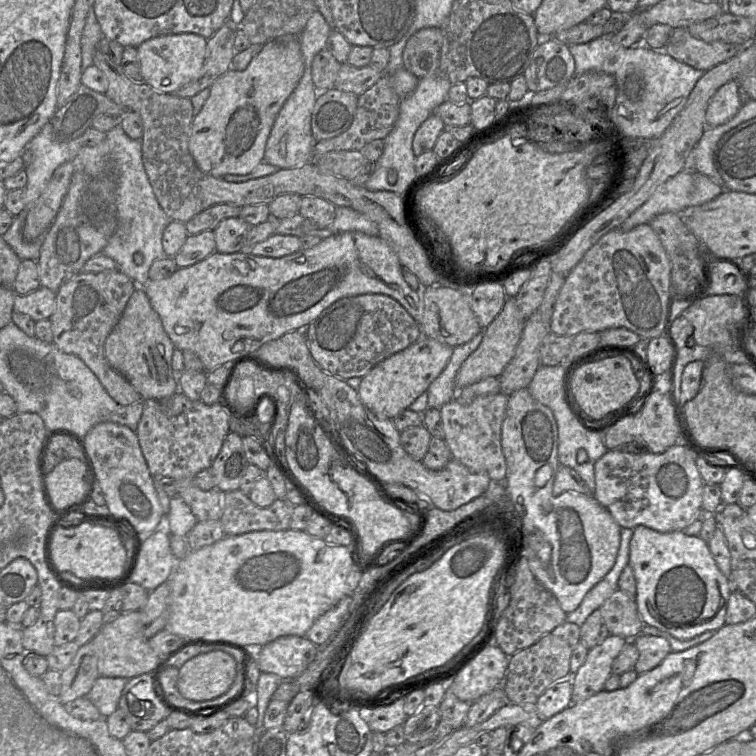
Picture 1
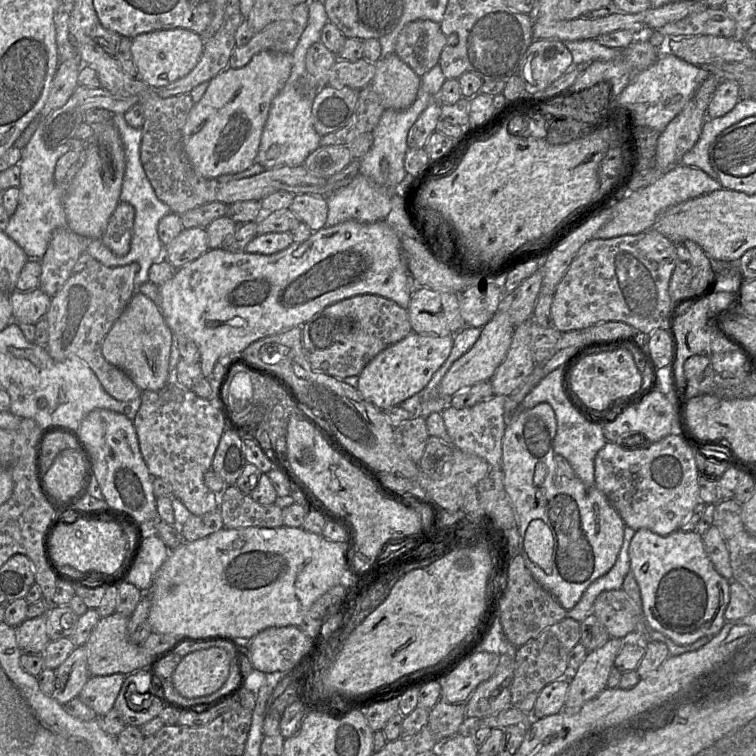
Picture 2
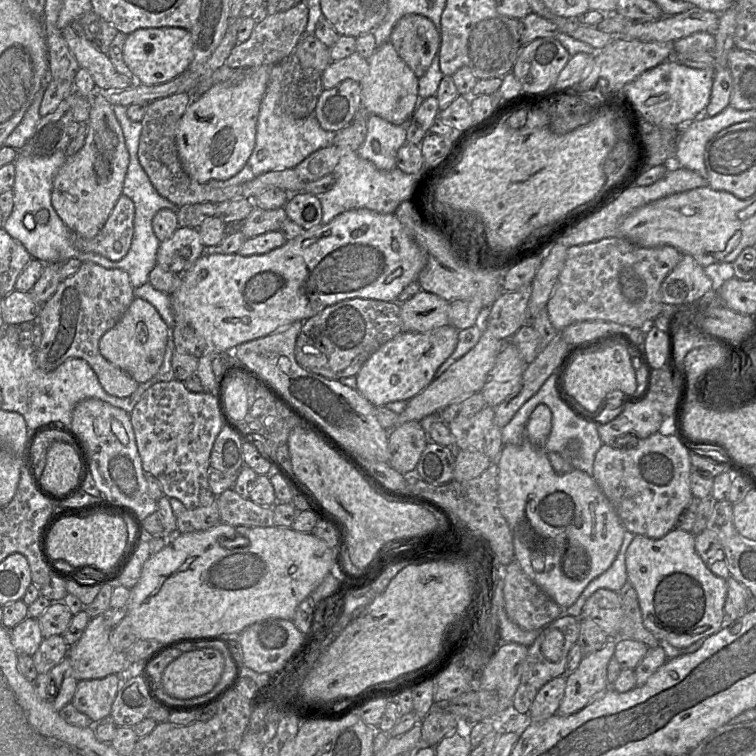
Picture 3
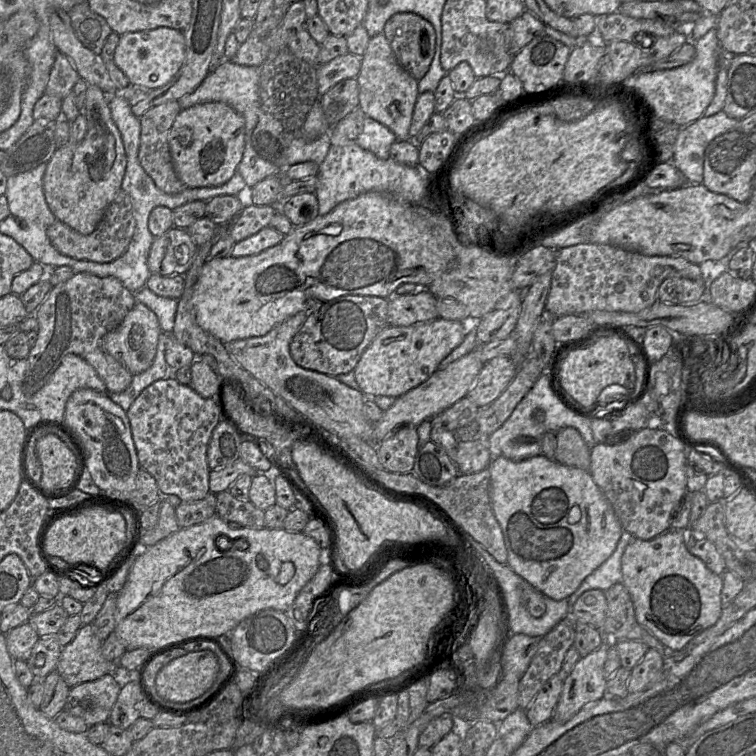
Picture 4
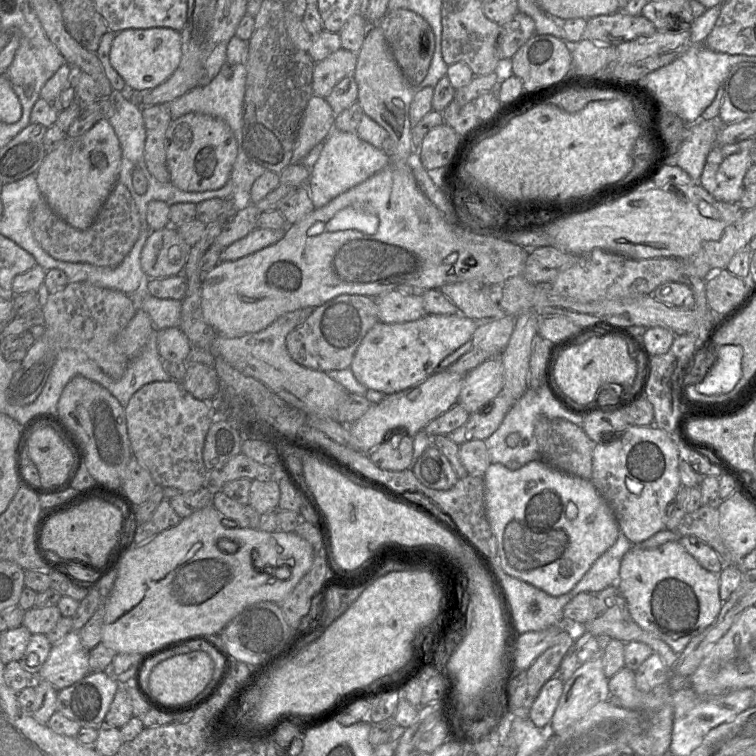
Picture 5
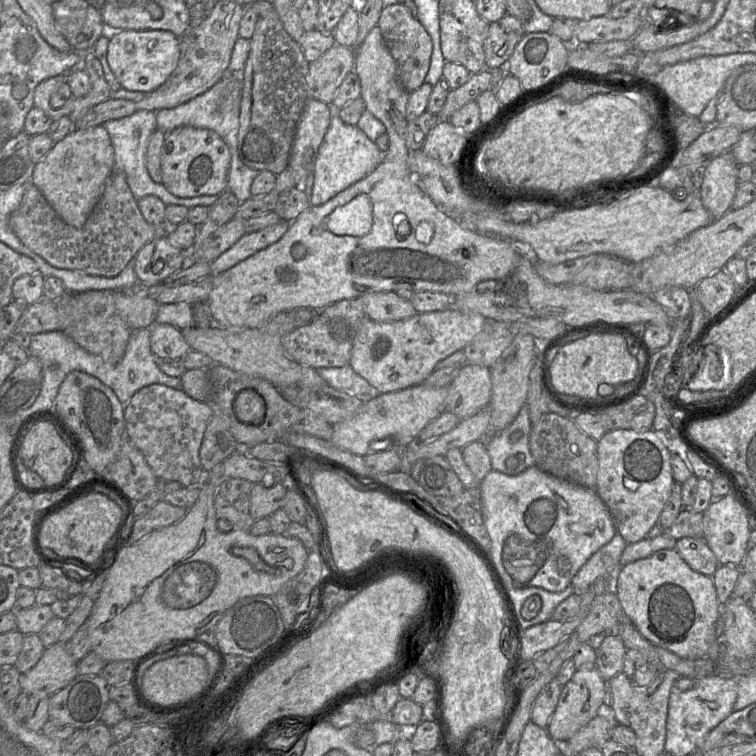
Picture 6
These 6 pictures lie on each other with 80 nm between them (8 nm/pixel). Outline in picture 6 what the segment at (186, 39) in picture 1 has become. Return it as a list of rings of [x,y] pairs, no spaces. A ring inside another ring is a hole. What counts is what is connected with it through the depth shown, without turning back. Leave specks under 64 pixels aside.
[[[114,30],[108,44],[107,61],[121,87],[151,92],[161,86],[177,67],[180,39],[167,30]]]

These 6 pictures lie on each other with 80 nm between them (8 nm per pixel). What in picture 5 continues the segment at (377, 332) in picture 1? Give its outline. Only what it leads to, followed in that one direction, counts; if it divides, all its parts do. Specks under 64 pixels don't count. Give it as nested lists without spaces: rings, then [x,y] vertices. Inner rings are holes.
[[[342,294],[313,309],[311,315],[286,337],[286,347],[298,364],[328,372],[349,368],[367,332],[379,322],[376,299]]]

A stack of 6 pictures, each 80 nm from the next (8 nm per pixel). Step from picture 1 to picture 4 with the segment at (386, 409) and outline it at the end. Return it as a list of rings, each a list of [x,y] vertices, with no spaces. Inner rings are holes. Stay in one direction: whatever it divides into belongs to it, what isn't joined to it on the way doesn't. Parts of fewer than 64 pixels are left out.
[[[441,317],[410,326],[388,326],[384,328],[365,349],[353,370],[360,391],[367,397],[383,395],[398,398],[402,396],[429,379],[438,369],[440,362],[463,342],[466,334],[467,329],[463,322],[446,320]]]

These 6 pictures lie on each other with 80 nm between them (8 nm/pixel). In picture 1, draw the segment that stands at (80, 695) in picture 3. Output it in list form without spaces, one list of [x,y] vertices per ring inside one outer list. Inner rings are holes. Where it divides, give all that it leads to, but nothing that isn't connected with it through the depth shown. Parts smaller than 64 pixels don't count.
[[[99,676],[85,696],[99,710],[102,718],[110,716],[117,708],[119,699],[128,679]]]

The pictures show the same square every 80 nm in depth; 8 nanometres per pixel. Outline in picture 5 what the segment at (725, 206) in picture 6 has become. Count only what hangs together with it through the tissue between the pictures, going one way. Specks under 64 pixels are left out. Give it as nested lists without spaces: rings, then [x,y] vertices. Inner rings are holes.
[[[753,138],[734,144],[714,145],[707,155],[699,184],[716,200],[738,204],[744,191],[744,176],[754,163],[752,159],[753,145]]]

